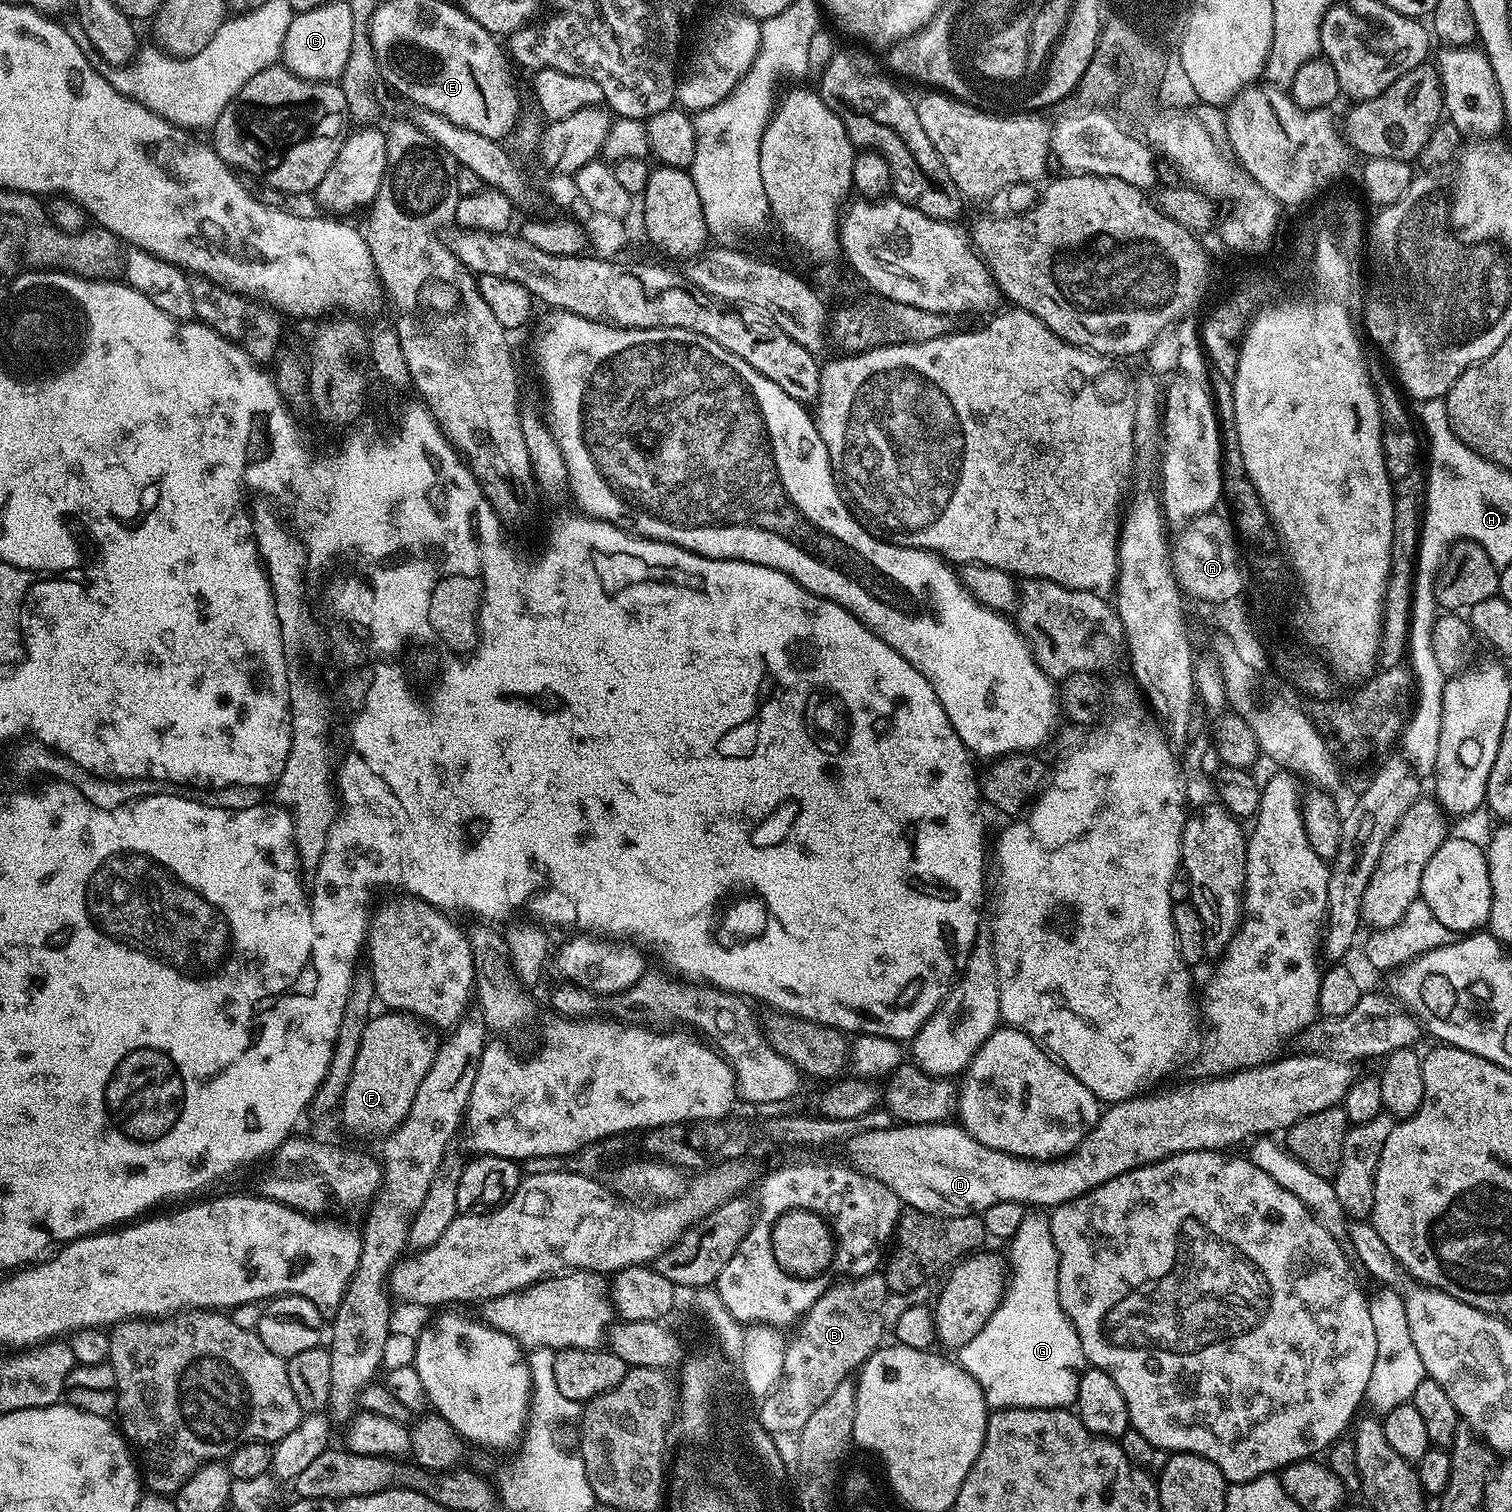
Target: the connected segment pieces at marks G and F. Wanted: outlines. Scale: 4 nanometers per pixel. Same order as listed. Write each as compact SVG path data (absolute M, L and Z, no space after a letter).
M1036 1210L1029 1211L1022 1226L1018 1226L1018 1234L1012 1237L1007 1248L1008 1260L1012 1263L1012 1276L1010 1272L1000 1304L994 1314L990 1314L986 1326L982 1326L982 1330L970 1338L966 1347L959 1349L958 1363L970 1373L974 1382L978 1382L989 1409L1068 1408L1076 1403L1078 1382L1086 1361L1082 1342L1058 1298L1060 1255L1054 1246L1049 1217Z
M391 1010L381 1013L371 1017L362 1033L343 1100L343 1127L356 1136L384 1138L395 1132L410 1114L414 1096L432 1065L434 1044L428 1041L425 1029L407 1014Z

